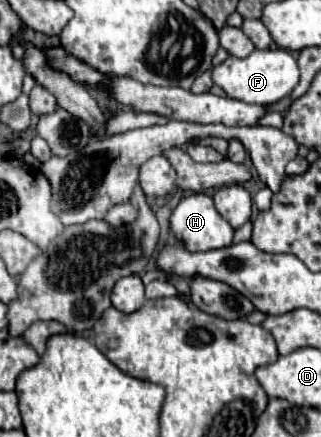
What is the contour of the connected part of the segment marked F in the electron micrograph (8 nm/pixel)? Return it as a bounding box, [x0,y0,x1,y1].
[212,47,298,105]

